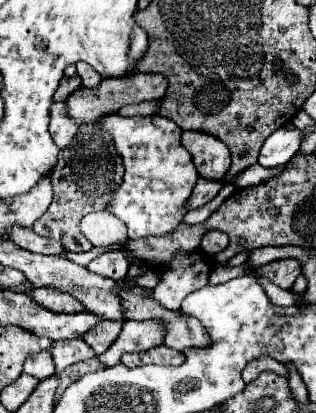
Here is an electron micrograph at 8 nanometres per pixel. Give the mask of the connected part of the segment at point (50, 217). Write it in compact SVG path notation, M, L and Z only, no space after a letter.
M81 124L73 144L59 152L51 180L55 192L53 202L39 218L39 222L35 222L33 230L41 236L61 242L69 252L91 250L91 242L87 242L87 238L83 238L83 232L79 230L79 220L89 212L107 210L111 206L115 190L119 190L123 182L123 164L113 148L113 140L109 138L109 134L101 128Z

